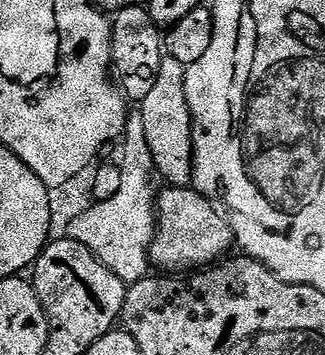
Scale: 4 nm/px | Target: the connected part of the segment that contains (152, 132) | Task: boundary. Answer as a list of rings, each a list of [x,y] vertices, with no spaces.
[[[162,55],[155,87],[147,93],[147,98],[139,101],[139,111],[143,114],[143,126],[147,133],[147,147],[151,150],[156,175],[160,179],[162,176],[164,183],[174,188],[184,188],[193,179],[193,119],[187,106],[185,69],[186,65],[175,58]]]

